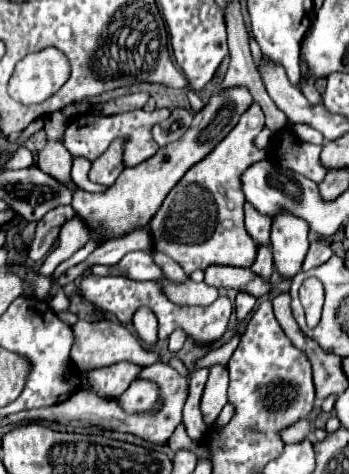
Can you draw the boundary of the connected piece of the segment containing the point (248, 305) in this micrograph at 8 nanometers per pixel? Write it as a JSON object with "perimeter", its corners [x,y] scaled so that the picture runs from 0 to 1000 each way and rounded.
{"perimeter":[[[682,616],[676,624],[676,662],[682,662],[682,675],[699,675],[734,646],[734,629],[705,620],[705,616]]]}

